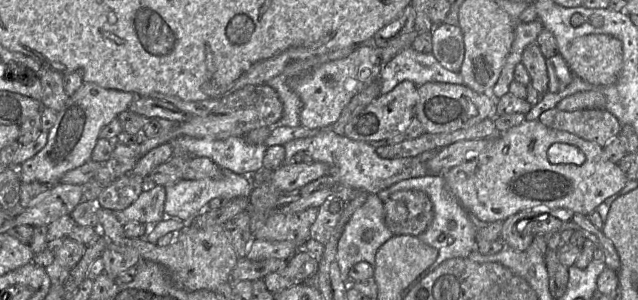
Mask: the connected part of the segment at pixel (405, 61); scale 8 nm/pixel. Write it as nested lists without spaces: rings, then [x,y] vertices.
[[[411,47],[402,50],[382,68],[378,77],[380,93],[388,93],[402,81],[411,81],[416,86],[427,82],[464,85],[459,72],[444,68],[432,53],[420,53]]]

